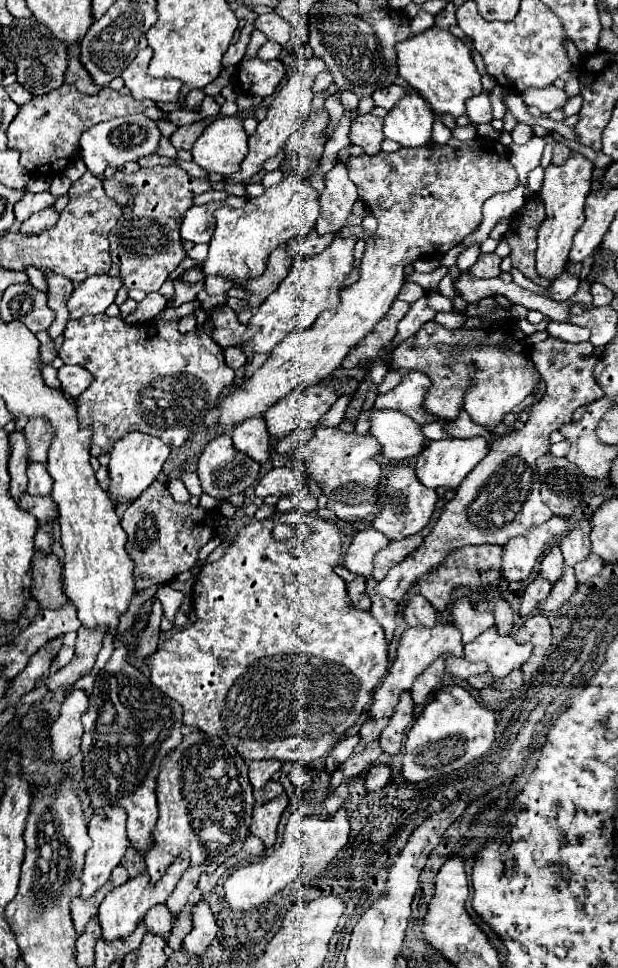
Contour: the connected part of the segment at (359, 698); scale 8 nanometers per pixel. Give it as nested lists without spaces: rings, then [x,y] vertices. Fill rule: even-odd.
[[[288,511],[278,513],[274,517],[268,517],[264,521],[252,521],[250,525],[238,529],[238,533],[232,537],[230,547],[218,559],[216,563],[204,565],[202,571],[196,577],[196,583],[192,587],[192,607],[196,613],[196,623],[190,629],[174,631],[162,639],[162,645],[158,651],[150,657],[150,681],[168,697],[178,701],[184,707],[184,725],[194,727],[206,735],[218,735],[226,745],[234,747],[236,753],[242,759],[278,759],[278,761],[300,761],[310,763],[324,755],[328,755],[338,741],[344,739],[346,731],[358,723],[360,715],[368,707],[372,699],[372,691],[382,683],[382,679],[388,673],[388,645],[384,639],[384,631],[378,625],[378,621],[368,615],[366,611],[360,611],[352,607],[344,581],[334,573],[334,567],[342,561],[342,545],[340,545],[340,531],[334,523],[324,521],[320,517],[312,517],[306,511]],[[278,523],[294,523],[294,525],[310,525],[314,533],[308,539],[294,537],[288,543],[276,543],[272,539],[272,529]]]

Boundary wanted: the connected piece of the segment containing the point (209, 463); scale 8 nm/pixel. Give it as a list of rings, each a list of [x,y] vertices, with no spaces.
[[[230,437],[212,439],[212,443],[208,443],[208,447],[204,447],[204,451],[198,459],[198,477],[202,483],[202,491],[218,501],[228,499],[230,495],[236,495],[236,493],[244,493],[250,485],[256,483],[258,471],[260,471],[260,465],[254,459],[250,459],[248,455],[238,453],[232,447]]]

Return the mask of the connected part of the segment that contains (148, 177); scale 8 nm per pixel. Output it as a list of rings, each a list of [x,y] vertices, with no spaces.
[[[158,165],[140,169],[132,175],[118,171],[110,179],[104,179],[104,191],[110,199],[116,203],[132,199],[132,209],[118,219],[116,227],[108,235],[110,255],[120,267],[120,277],[124,279],[126,289],[140,289],[144,293],[160,289],[186,255],[180,239],[180,219],[194,205],[194,195],[210,189],[212,183],[208,179],[194,179],[178,165]]]

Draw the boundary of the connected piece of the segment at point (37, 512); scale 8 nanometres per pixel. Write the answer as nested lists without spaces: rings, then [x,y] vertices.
[[[24,493],[20,497],[18,505],[22,509],[28,509],[38,521],[42,521],[42,519],[56,519],[56,513],[58,513],[58,507],[56,507],[56,503],[54,503],[54,499],[50,495]]]

